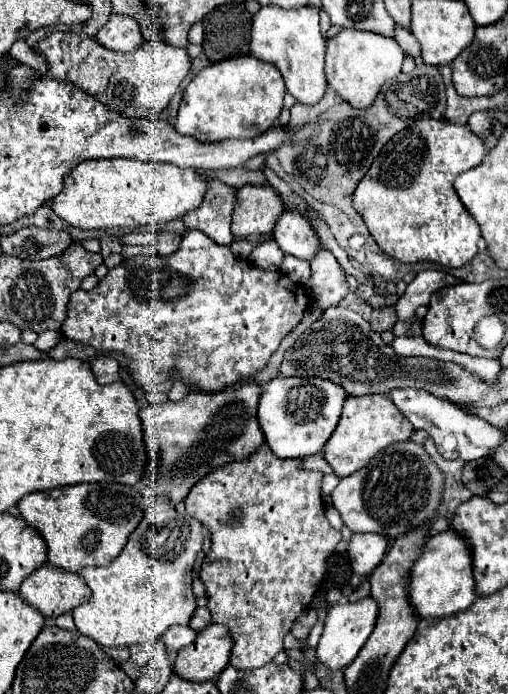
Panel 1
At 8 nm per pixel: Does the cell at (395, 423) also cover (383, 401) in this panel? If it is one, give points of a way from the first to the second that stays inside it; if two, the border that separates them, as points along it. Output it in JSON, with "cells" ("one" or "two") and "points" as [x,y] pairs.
{"cells":"one","points":[[386,414]]}

